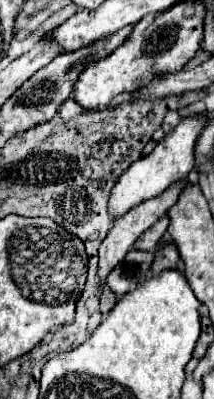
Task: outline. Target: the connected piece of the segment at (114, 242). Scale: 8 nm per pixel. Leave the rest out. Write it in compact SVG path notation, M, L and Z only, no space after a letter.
M179 181L171 187L167 187L165 193L143 201L135 209L127 211L119 221L113 223L113 229L107 233L99 247L99 281L105 281L105 277L115 269L117 263L123 261L131 245L139 239L143 231L147 231L159 217L167 213L167 209L177 201L185 181Z

